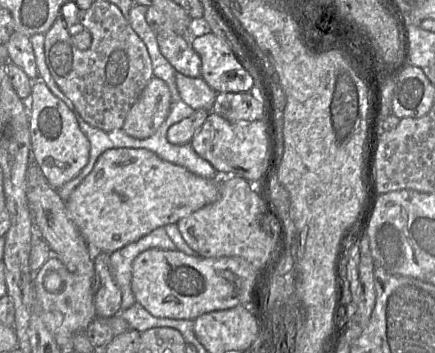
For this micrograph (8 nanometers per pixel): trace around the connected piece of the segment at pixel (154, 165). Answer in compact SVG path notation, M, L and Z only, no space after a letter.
M113 148L102 153L92 171L65 201L66 210L94 252L110 254L136 242L159 227L175 224L219 197L219 179L200 177L186 168L161 159L143 148Z

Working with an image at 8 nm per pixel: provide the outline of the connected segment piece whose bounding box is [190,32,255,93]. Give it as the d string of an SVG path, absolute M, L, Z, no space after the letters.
M214 33L190 38L190 42L201 58L201 78L214 91L248 92L254 87L254 77Z

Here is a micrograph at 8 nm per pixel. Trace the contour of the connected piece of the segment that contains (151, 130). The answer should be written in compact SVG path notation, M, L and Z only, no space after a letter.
M153 76L130 109L122 129L137 139L153 136L168 117L171 103L167 84Z

